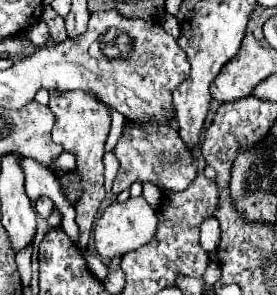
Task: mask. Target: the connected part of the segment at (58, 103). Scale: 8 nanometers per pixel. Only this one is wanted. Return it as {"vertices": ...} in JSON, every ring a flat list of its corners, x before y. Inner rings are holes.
{"vertices":[[51,92,51,100,49,100,51,110,55,112,55,126,53,126,53,142,63,146,65,152,71,152,77,160,77,168,75,172,79,174,79,182,83,182,83,194,79,198,79,202,75,202,75,210,77,210,77,224,81,228,81,234,85,238,89,238,93,220,99,212,99,206,105,198,105,190,103,190,103,154,105,154,105,140,109,134,109,110,107,106,103,106,101,102,97,102,95,98,91,98,91,94,87,92]]}

